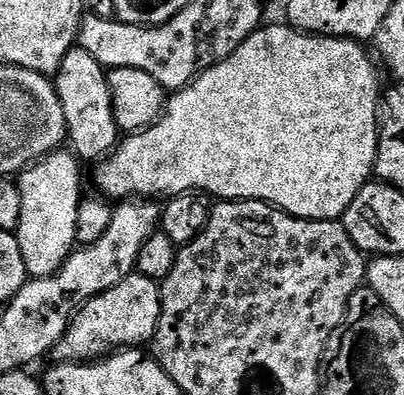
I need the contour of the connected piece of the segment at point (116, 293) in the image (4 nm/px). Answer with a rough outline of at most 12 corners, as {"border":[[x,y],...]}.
{"border":[[139,272],[89,299],[55,345],[90,363],[155,338],[161,285]]}

